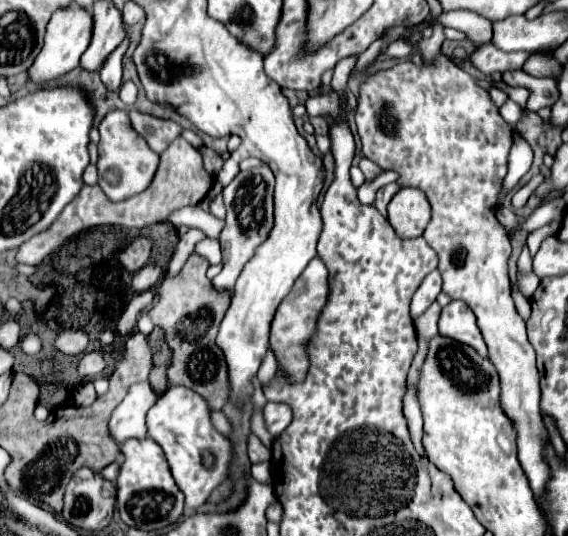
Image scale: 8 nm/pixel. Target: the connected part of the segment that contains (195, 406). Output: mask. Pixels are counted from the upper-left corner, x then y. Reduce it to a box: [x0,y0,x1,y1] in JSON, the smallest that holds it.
[147,385,231,507]

